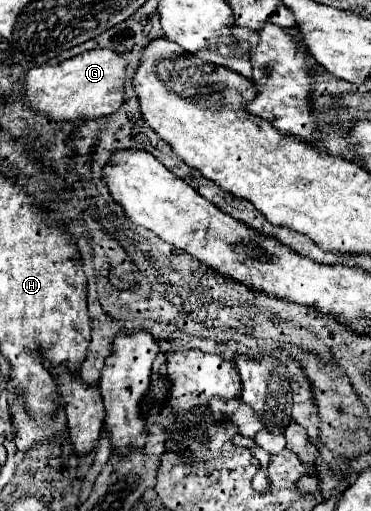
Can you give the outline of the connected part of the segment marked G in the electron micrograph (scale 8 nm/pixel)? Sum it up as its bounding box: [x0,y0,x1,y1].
[23,49,127,121]

